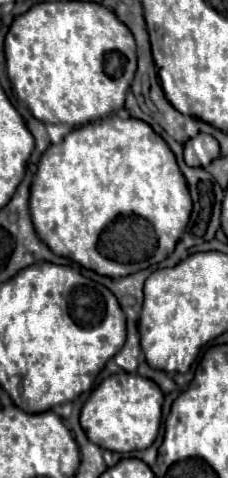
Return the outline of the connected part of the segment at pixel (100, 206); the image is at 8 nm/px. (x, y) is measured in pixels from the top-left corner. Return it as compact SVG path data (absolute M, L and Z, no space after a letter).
M107 116L103 120L85 124L81 128L73 128L63 138L61 144L53 144L53 146L47 148L47 152L39 160L39 170L37 170L33 186L31 186L29 210L31 210L31 218L33 218L33 224L35 224L37 236L49 246L49 250L53 254L69 258L69 260L73 260L73 262L81 264L83 268L93 270L97 274L103 274L103 276L109 276L109 278L121 278L121 276L129 276L129 274L135 274L139 270L145 270L149 266L155 266L155 264L163 262L169 254L173 254L175 244L177 244L179 236L183 234L183 230L185 230L185 226L189 222L189 216L193 212L193 200L191 200L187 182L185 182L185 178L183 178L183 174L181 174L181 170L177 166L173 150L167 146L167 142L159 134L153 132L153 128L149 124L145 124L143 120L135 120L135 118L123 120L119 116Z

